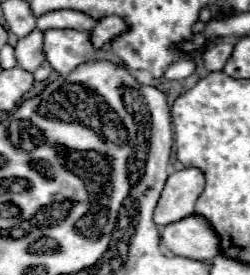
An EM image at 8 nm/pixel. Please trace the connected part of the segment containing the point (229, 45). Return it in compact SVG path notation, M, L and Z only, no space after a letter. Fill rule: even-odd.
M225 40L225 42L221 42L221 44L217 44L217 46L209 48L209 50L205 50L203 52L205 68L209 72L219 72L225 66L225 62L229 60L231 52L233 52L233 42L231 40Z

